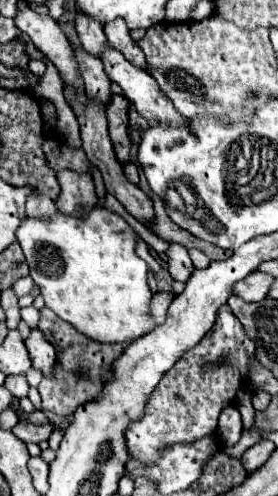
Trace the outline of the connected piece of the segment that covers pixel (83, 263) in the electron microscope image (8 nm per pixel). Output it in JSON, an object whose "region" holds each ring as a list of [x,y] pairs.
{"region":[[[94,206],[84,216],[68,216],[62,212],[56,212],[50,218],[28,216],[20,224],[16,238],[30,266],[30,276],[44,296],[46,306],[54,310],[62,320],[78,328],[78,332],[94,338],[96,342],[130,342],[152,328],[150,318],[146,318],[146,310],[152,298],[152,292],[148,288],[150,268],[136,254],[138,234],[118,214]]]}

